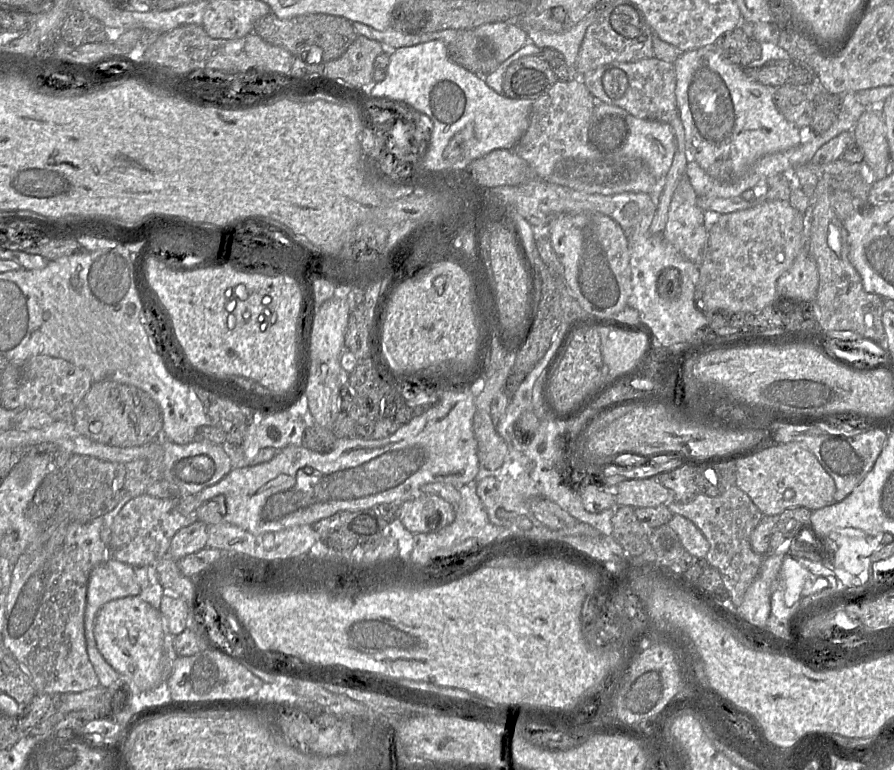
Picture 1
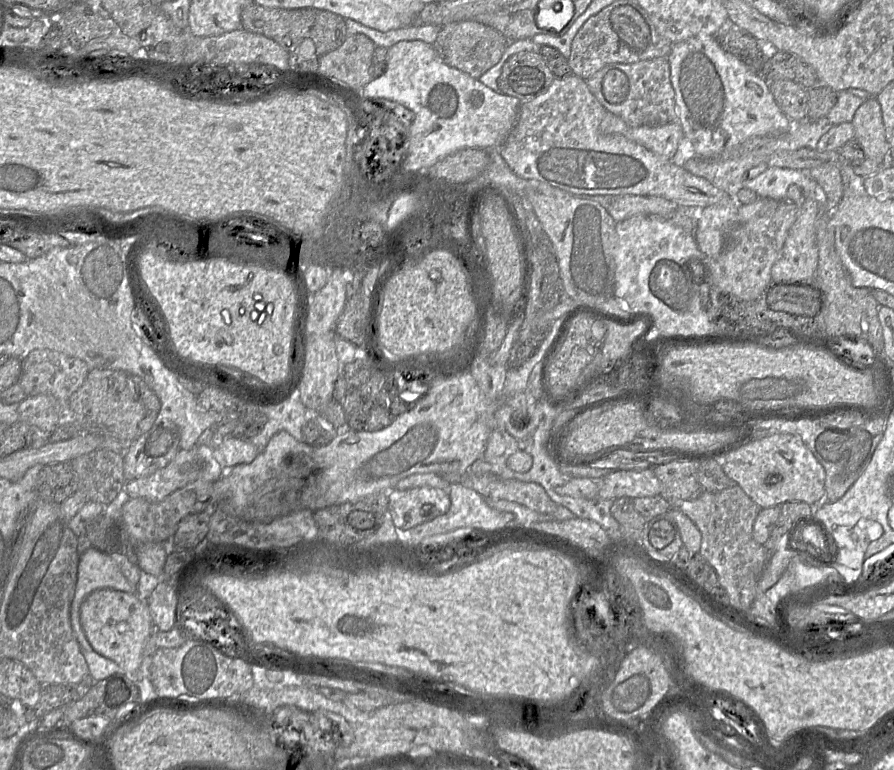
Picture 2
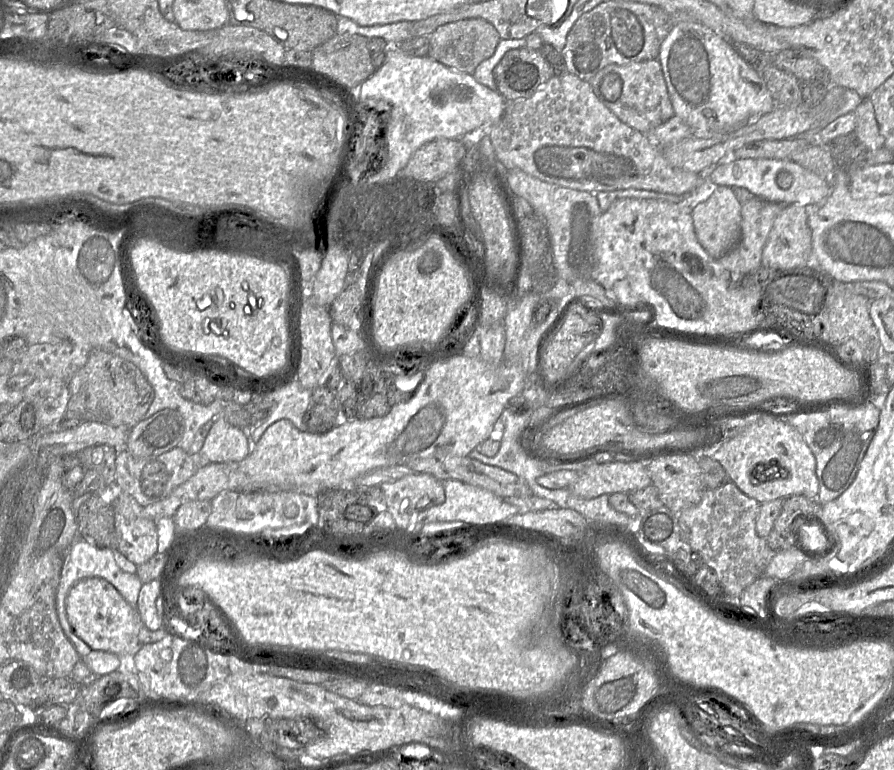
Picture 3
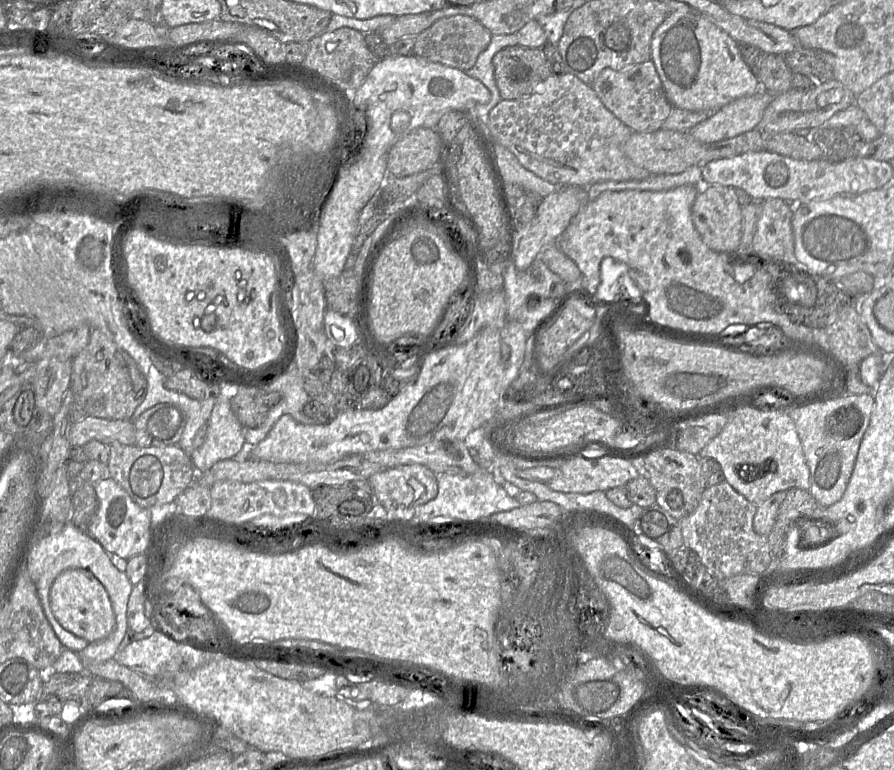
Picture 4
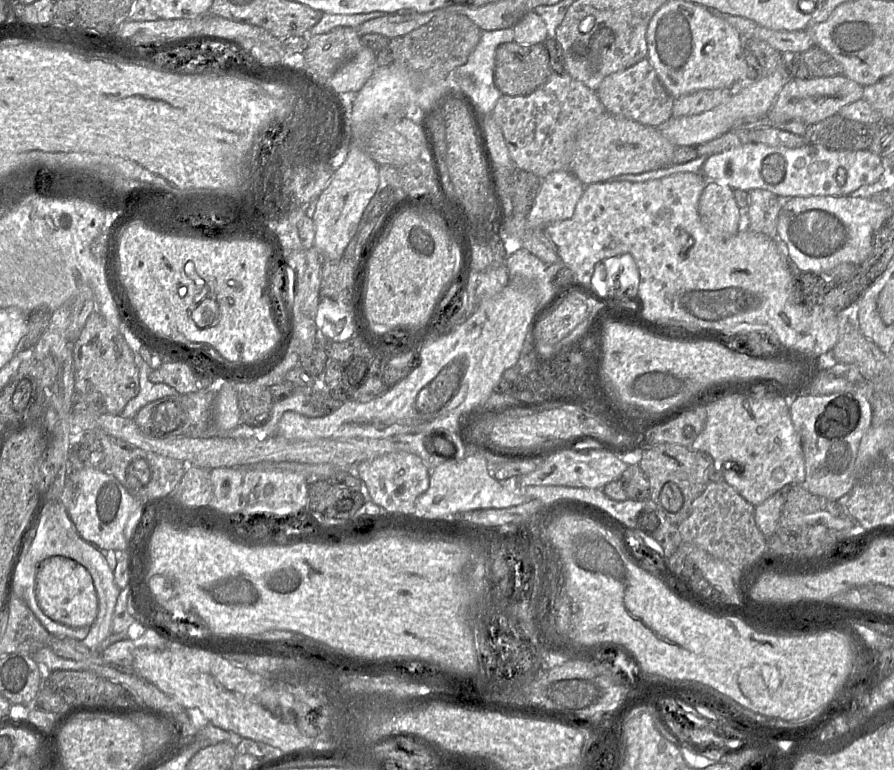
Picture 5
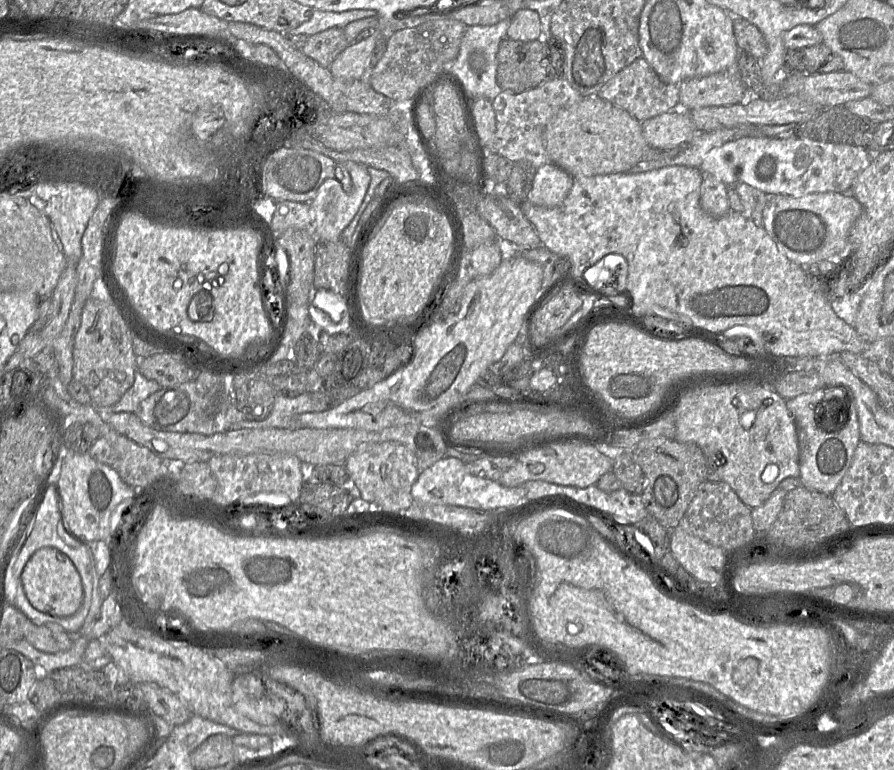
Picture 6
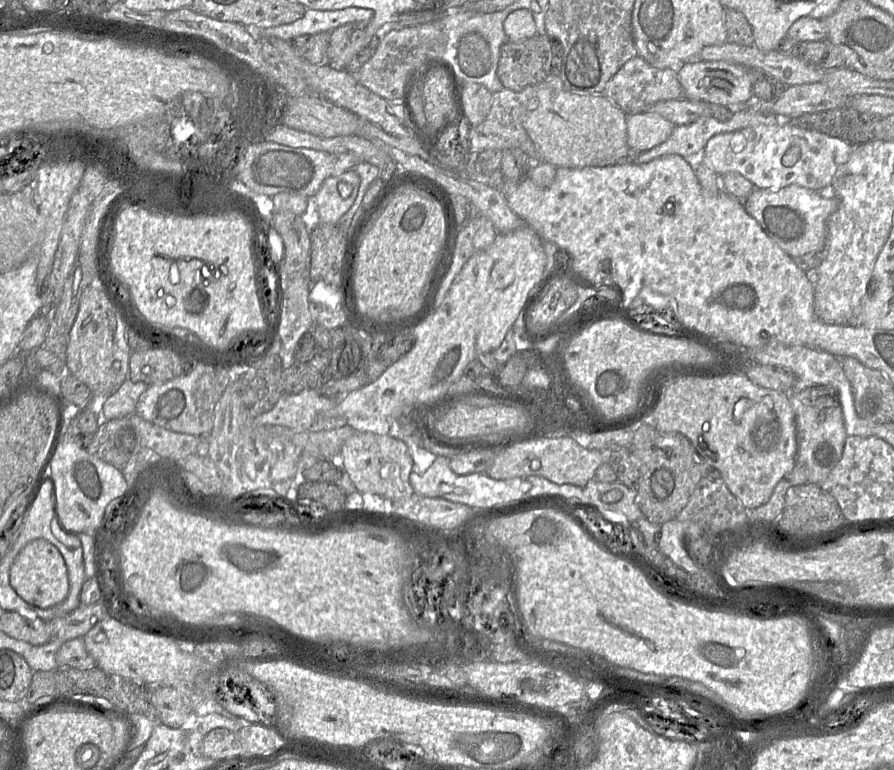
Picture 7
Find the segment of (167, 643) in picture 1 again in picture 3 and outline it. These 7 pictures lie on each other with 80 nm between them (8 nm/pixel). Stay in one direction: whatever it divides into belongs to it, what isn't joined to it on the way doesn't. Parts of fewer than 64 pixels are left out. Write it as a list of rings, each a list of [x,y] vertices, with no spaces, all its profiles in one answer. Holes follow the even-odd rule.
[[[99,577],[84,578],[78,581],[69,591],[65,608],[69,624],[74,633],[92,650],[107,651],[118,657],[134,656],[143,644],[138,641],[140,630],[140,615],[138,608],[133,609],[118,590],[106,580]]]

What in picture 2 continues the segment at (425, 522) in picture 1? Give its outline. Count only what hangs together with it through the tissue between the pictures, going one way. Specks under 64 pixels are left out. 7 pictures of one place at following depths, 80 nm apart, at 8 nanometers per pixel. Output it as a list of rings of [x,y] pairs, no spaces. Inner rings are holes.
[[[430,486],[389,491],[388,510],[394,525],[400,529],[411,529],[431,521],[445,514],[450,505],[449,493]]]

